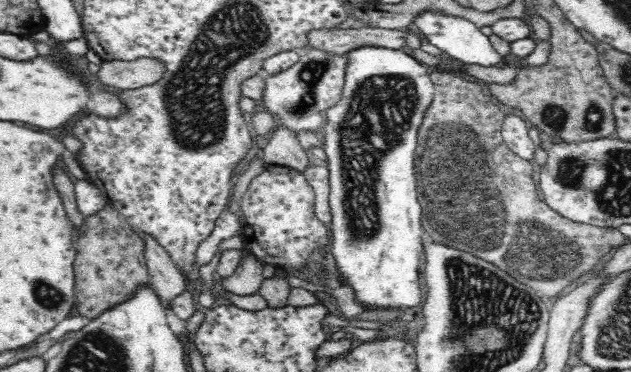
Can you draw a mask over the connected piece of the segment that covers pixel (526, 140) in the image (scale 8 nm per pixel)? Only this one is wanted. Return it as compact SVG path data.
M506 114L504 116L502 140L508 144L508 148L512 152L516 152L524 160L532 160L534 158L534 150L536 150L536 146L532 144L528 132L530 130L528 130L524 118L514 116L514 114Z

